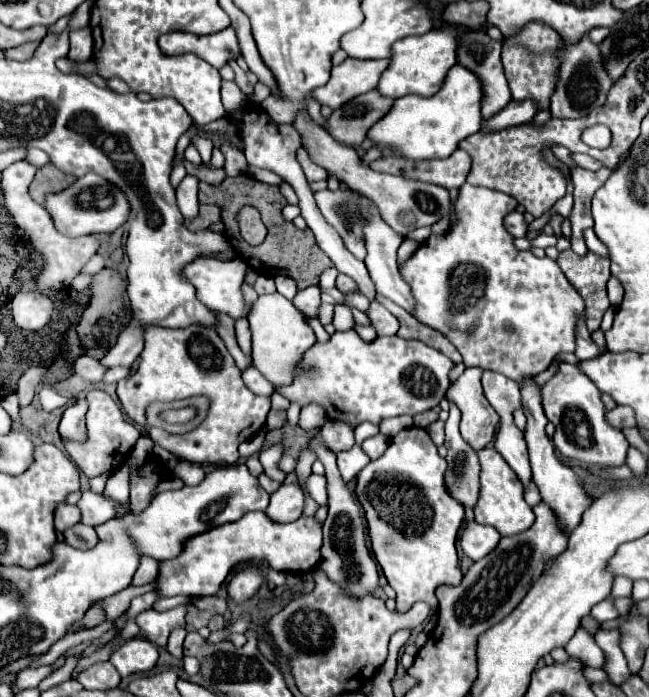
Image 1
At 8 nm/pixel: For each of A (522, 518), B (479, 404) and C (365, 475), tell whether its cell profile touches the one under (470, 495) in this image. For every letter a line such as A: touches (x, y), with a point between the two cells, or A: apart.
A: touches (479, 478)
B: touches (459, 426)
C: touches (448, 488)

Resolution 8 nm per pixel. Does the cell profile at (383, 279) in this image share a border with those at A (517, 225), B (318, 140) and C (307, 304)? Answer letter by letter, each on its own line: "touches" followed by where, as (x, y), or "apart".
A: apart
B: touches (381, 217)
C: apart

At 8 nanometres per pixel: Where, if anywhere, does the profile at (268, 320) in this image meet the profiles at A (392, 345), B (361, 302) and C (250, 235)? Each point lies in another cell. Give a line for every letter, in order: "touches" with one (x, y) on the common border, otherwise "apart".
A: touches (297, 369)
B: apart
C: apart

